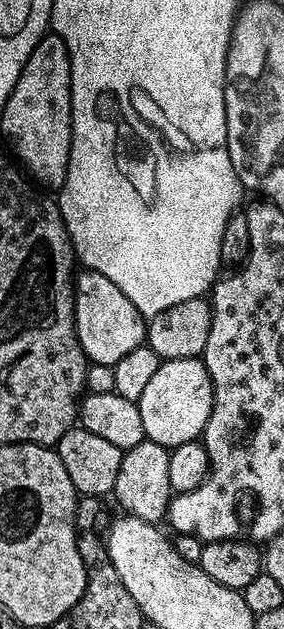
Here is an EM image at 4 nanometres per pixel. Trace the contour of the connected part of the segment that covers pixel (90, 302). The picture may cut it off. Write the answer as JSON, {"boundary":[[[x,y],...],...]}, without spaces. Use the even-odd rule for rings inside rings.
{"boundary":[[[86,270],[83,275],[77,283],[74,300],[74,324],[78,327],[78,339],[91,363],[114,367],[123,356],[132,352],[132,348],[146,342],[147,319],[136,308],[136,304],[132,304],[132,300],[128,300],[128,296],[124,296],[124,292],[120,292],[112,280],[108,280],[108,276],[97,274],[94,270]]]}

